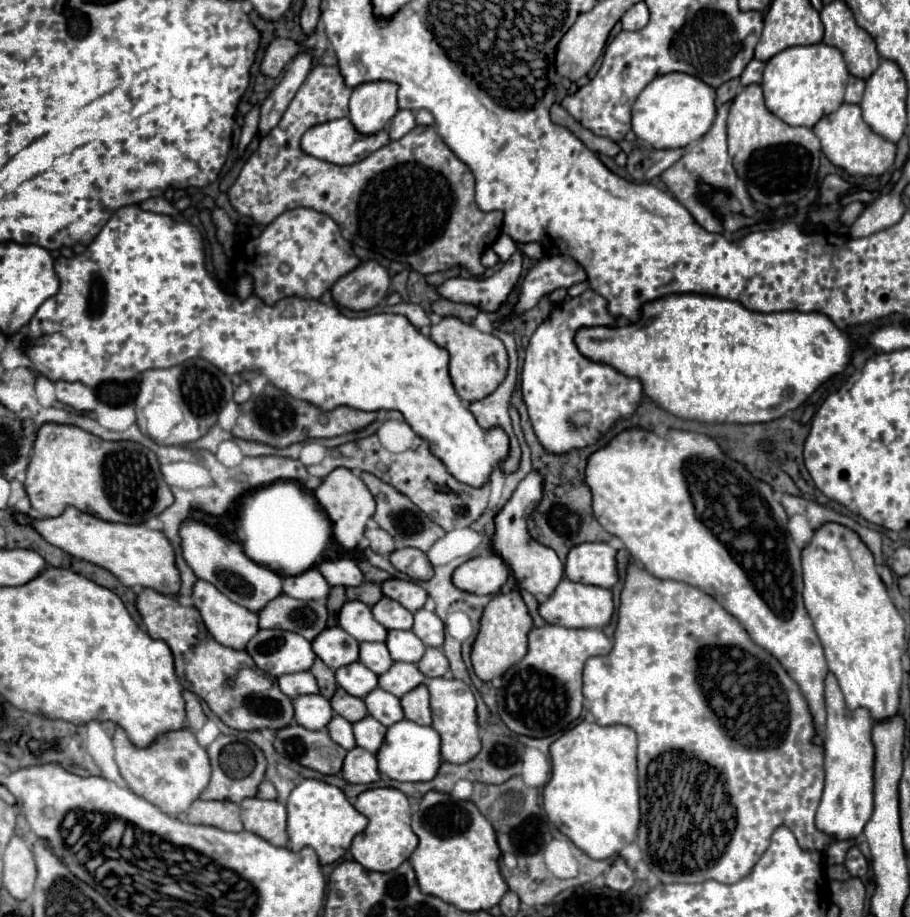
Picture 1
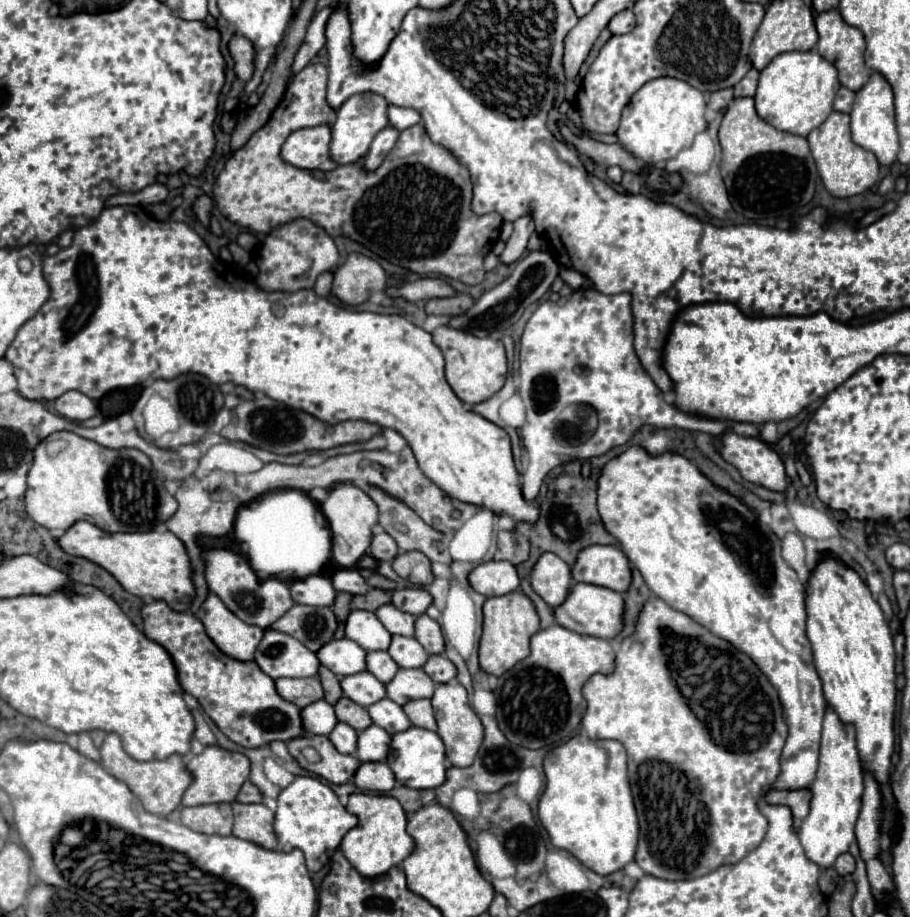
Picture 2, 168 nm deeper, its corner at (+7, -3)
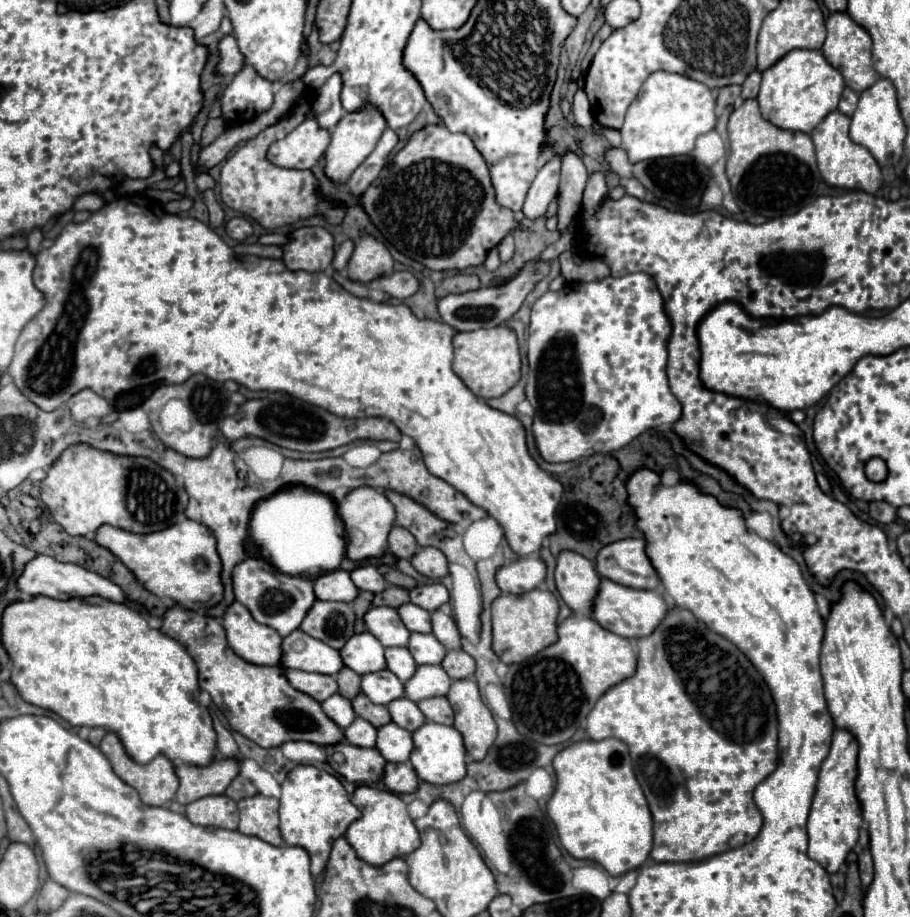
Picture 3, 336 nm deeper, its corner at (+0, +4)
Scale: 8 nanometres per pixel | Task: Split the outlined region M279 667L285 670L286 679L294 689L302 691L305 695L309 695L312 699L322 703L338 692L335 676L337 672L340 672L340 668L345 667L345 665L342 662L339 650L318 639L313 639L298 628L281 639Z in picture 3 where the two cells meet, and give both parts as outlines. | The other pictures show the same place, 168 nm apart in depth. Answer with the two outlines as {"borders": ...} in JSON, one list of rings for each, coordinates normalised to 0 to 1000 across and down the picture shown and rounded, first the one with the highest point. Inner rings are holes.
{"borders":[[[[327,685],[309,697],[307,727],[369,737],[379,725],[373,709]]],[[[314,730],[313,736],[323,751],[332,754],[352,767],[371,755],[371,747],[366,736],[354,736],[354,734],[325,730]]]]}

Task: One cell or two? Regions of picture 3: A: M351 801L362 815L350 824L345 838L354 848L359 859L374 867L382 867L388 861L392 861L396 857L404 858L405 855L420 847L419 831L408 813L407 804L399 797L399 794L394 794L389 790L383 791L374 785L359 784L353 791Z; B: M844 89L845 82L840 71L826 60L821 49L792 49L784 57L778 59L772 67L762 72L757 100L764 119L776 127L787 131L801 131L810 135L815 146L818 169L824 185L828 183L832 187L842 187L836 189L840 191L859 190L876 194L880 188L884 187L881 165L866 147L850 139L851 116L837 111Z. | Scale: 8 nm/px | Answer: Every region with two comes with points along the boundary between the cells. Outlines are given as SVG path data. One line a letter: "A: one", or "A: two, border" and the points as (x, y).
A: one
B: two, border (836, 111), (832, 110), (809, 134)

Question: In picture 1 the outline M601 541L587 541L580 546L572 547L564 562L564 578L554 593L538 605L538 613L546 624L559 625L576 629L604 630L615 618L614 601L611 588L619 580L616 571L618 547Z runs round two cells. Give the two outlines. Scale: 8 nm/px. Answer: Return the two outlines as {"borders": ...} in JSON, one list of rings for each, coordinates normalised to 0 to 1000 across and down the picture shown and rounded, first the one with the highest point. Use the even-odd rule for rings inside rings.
{"borders":[[[[645,590],[629,597],[620,613],[620,630],[631,636],[671,642],[680,632],[677,623],[679,597],[660,590]]],[[[619,630],[609,647],[591,660],[591,668],[600,680],[614,682],[633,686],[664,687],[671,676],[676,674],[675,655],[670,642],[663,642],[652,638],[631,636]]]]}

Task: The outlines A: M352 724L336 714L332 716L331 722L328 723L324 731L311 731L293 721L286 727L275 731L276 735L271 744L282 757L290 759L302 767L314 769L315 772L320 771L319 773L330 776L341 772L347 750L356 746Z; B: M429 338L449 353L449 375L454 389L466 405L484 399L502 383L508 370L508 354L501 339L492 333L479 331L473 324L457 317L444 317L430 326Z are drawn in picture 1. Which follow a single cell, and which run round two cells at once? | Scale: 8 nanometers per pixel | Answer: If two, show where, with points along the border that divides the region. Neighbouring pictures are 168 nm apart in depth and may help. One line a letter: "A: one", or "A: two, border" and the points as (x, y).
A: two, border (326, 729), (327, 734), (337, 744), (347, 749)
B: one

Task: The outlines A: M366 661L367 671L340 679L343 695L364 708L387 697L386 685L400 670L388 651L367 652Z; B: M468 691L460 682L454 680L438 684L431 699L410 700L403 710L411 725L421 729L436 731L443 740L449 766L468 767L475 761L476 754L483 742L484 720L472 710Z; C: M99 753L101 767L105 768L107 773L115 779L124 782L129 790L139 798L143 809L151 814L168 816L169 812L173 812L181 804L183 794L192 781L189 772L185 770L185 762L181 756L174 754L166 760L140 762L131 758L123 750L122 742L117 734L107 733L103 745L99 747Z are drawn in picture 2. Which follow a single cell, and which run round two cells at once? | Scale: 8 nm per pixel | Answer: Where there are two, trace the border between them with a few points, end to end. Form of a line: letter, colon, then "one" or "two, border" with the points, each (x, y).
A: two, border (367, 671), (370, 671), (386, 684)
B: two, border (431, 699), (430, 704), (436, 722), (436, 730)
C: one

